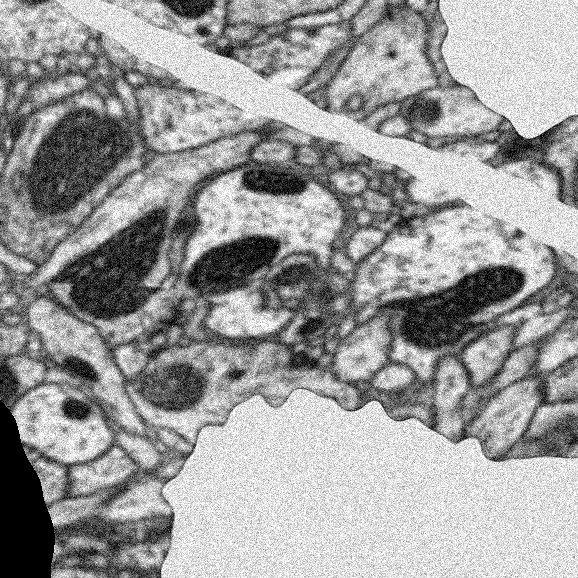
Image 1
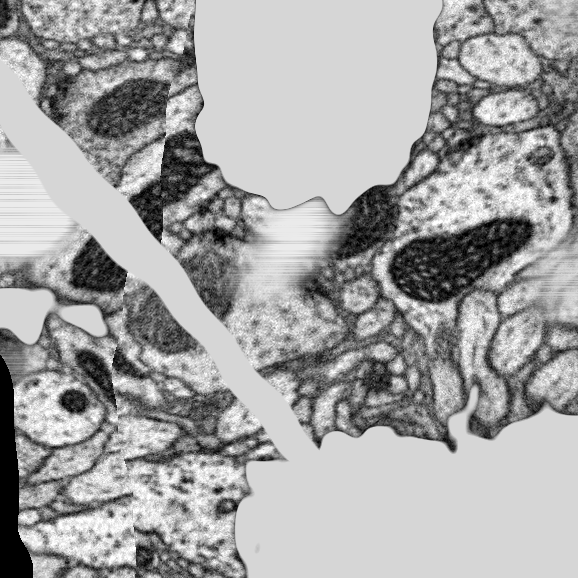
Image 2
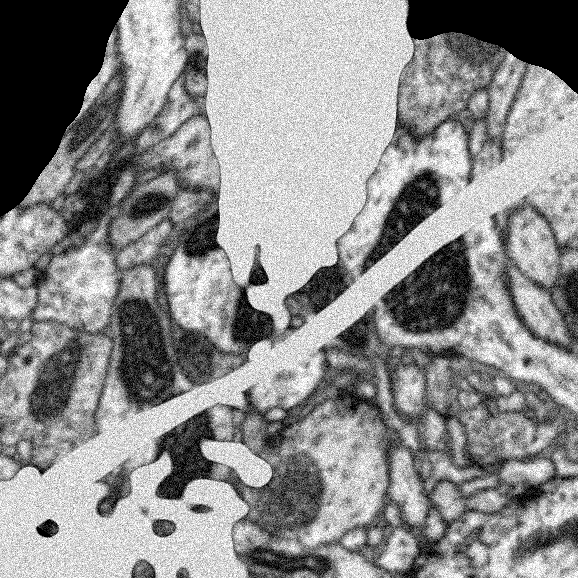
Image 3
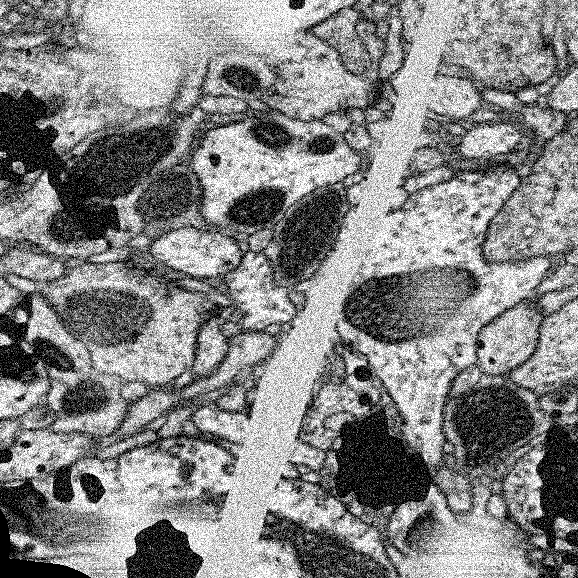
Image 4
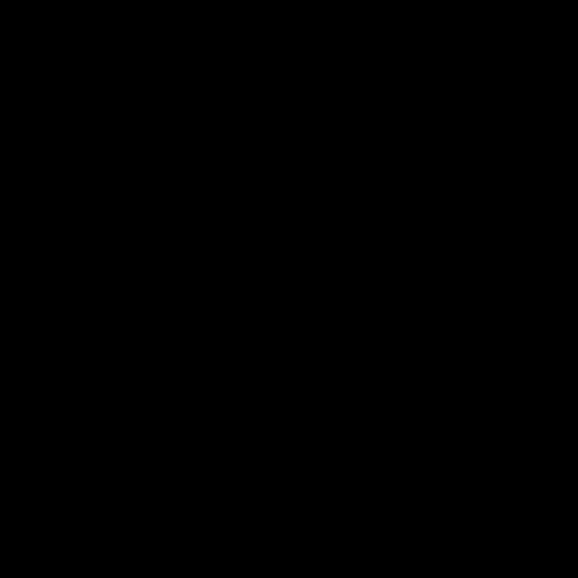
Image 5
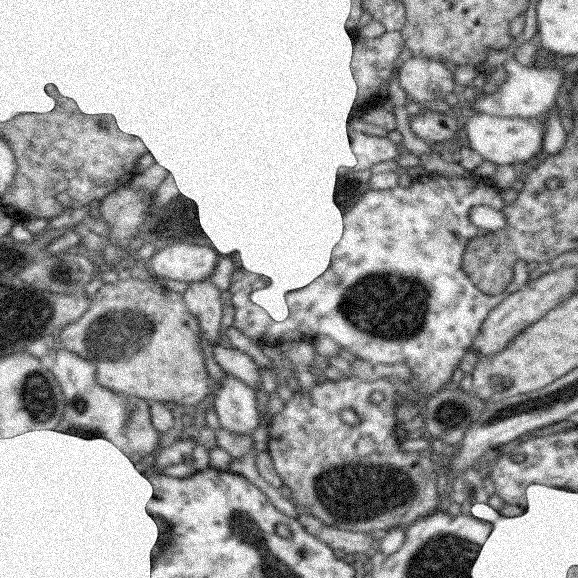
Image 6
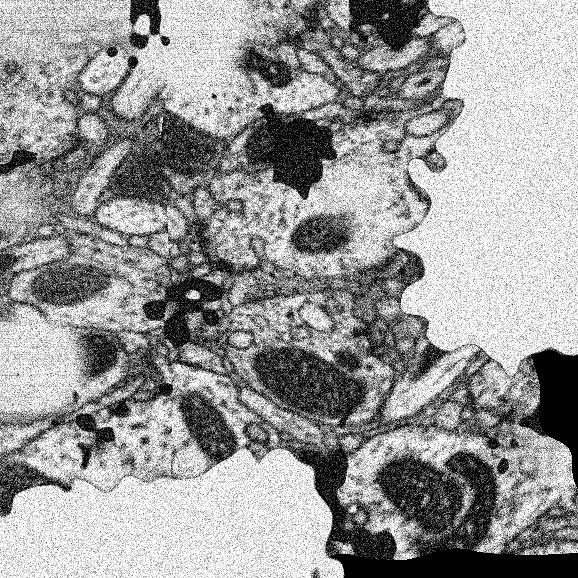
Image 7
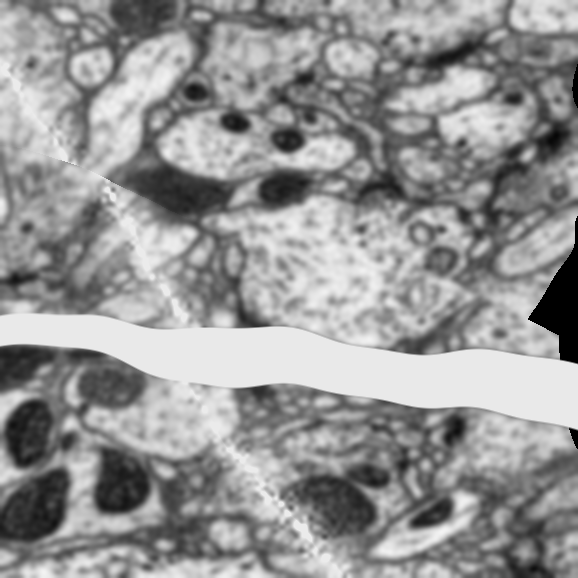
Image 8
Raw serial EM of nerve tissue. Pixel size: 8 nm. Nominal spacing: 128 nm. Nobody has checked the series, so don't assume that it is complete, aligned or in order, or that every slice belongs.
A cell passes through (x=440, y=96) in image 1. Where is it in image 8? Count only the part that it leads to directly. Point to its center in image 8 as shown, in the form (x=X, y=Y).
(x=352, y=59)

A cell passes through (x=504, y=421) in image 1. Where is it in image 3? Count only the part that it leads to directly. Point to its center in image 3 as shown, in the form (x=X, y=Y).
(x=532, y=244)

